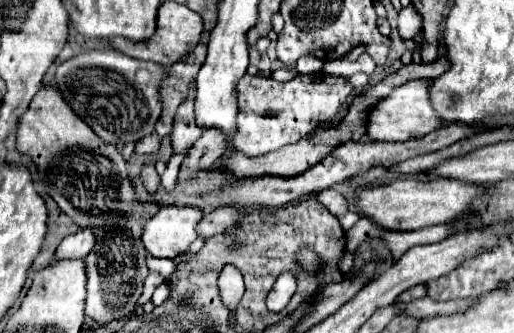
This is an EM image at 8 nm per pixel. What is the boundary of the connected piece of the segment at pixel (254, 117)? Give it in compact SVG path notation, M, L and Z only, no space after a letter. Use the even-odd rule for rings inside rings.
M323 72L309 76L295 76L287 82L273 78L245 74L237 84L237 126L233 146L247 156L261 156L271 150L279 150L285 144L299 142L317 128L327 128L339 116L343 102L353 94L353 86L347 78L329 74L329 82Z

